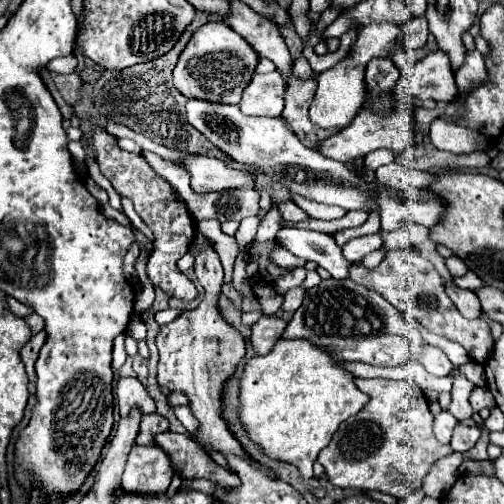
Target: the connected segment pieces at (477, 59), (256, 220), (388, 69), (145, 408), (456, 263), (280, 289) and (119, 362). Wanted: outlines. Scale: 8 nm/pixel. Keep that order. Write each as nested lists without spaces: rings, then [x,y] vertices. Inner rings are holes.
[[[468,51],[464,65],[460,65],[454,71],[454,75],[456,75],[456,85],[458,85],[458,95],[468,93],[472,87],[482,85],[482,81],[486,81],[486,67],[484,67],[482,55]]]
[[[256,215],[256,217],[248,217],[248,219],[244,219],[244,221],[240,223],[240,229],[238,229],[238,233],[236,233],[236,241],[238,241],[242,253],[248,249],[248,245],[250,245],[252,239],[256,237],[256,231],[258,231],[260,221],[262,221],[262,219]]]
[[[374,57],[366,65],[366,85],[374,93],[392,93],[400,73],[388,57]]]
[[[120,377],[116,381],[116,399],[118,399],[120,415],[126,415],[132,407],[140,407],[142,413],[156,411],[152,397],[136,377]]]
[[[460,257],[446,259],[446,267],[448,267],[448,271],[450,271],[452,277],[462,277],[462,275],[468,273],[468,267],[466,267],[466,263]]]
[[[298,267],[290,271],[290,273],[279,277],[274,282],[274,287],[277,294],[284,296],[286,291],[289,289],[300,286],[306,277],[306,274],[307,269],[305,267]]]
[[[118,335],[114,339],[114,351],[112,351],[112,371],[118,371],[126,361],[126,351],[124,351],[124,335]]]

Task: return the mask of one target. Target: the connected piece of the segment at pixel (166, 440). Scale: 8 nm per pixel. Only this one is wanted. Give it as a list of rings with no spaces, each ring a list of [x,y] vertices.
[[[166,431],[166,433],[156,433],[154,441],[170,453],[176,473],[184,479],[196,479],[204,477],[210,481],[216,481],[222,487],[236,487],[240,485],[240,479],[236,473],[220,467],[194,439],[188,435],[176,433],[176,431]]]

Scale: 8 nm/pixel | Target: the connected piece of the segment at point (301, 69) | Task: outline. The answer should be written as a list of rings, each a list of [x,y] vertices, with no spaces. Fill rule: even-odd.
[[[300,57],[300,61],[294,61],[294,67],[292,67],[292,75],[296,77],[296,79],[302,79],[302,81],[308,81],[308,79],[312,79],[312,69],[310,69],[310,65],[308,65],[308,61],[304,59],[304,57]]]

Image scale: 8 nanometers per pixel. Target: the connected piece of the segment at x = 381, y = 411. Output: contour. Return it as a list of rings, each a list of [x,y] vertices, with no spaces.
[[[356,379],[356,385],[360,391],[370,395],[370,401],[366,409],[362,409],[358,415],[350,417],[344,421],[338,431],[334,433],[332,441],[320,451],[318,461],[326,469],[328,481],[336,487],[350,487],[358,491],[382,491],[388,495],[394,495],[398,499],[406,497],[410,491],[420,491],[424,477],[430,473],[432,465],[450,455],[452,447],[450,445],[440,445],[434,439],[432,433],[432,413],[428,407],[428,399],[424,391],[412,383],[412,381],[390,381],[390,379]]]

